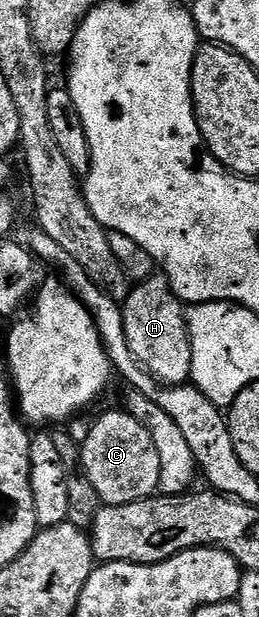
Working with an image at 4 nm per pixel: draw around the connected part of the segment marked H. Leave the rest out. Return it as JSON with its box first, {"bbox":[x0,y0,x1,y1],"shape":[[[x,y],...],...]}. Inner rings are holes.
{"bbox":[122,275,192,385],"shape":[[[155,275],[146,281],[137,282],[131,288],[122,305],[124,315],[124,333],[128,335],[128,347],[143,369],[147,369],[163,385],[184,385],[190,381],[192,371],[192,343],[190,327],[186,324],[187,310],[184,303],[175,295],[174,288],[165,276]]]}

